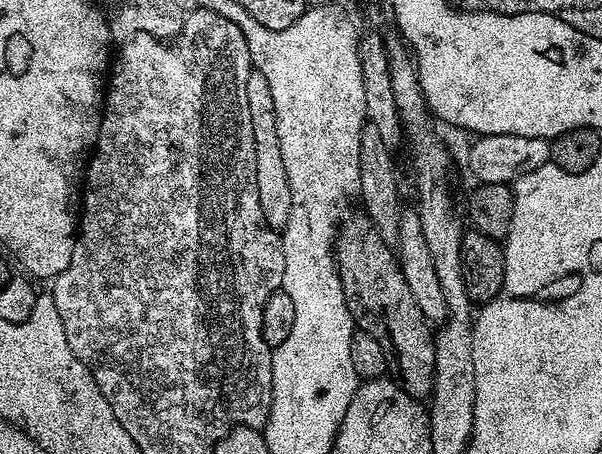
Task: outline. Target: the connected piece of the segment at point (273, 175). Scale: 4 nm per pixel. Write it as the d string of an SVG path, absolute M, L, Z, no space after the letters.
M254 70L251 71L249 78L245 82L245 98L249 98L249 122L253 122L253 142L257 150L257 198L261 198L261 214L265 218L268 228L282 230L289 222L289 206L291 205L291 199L289 198L289 177L285 174L285 161L281 158L281 142L277 138L277 114L273 110L273 93L269 90L269 81L266 80L265 74Z

